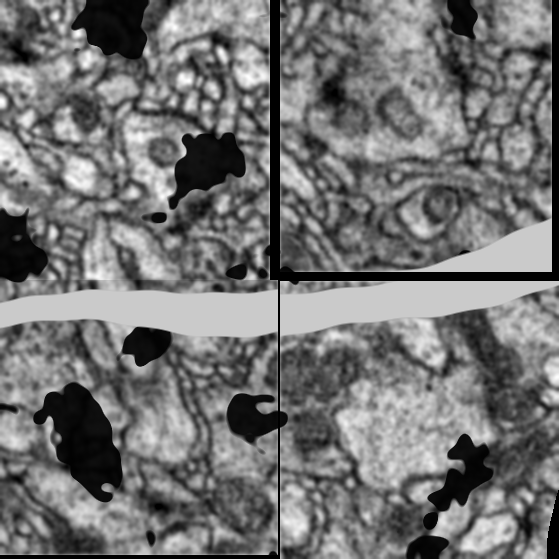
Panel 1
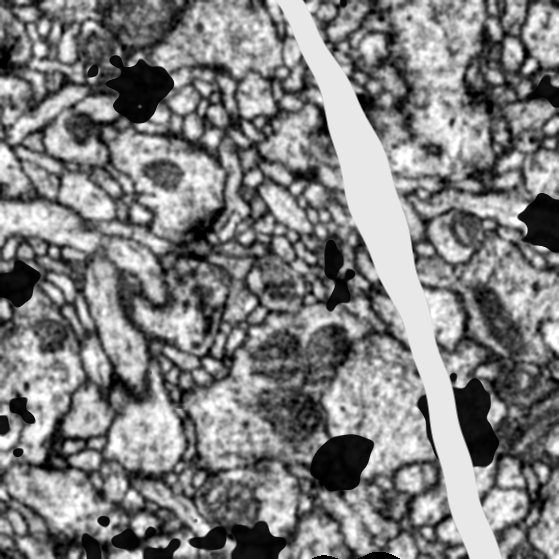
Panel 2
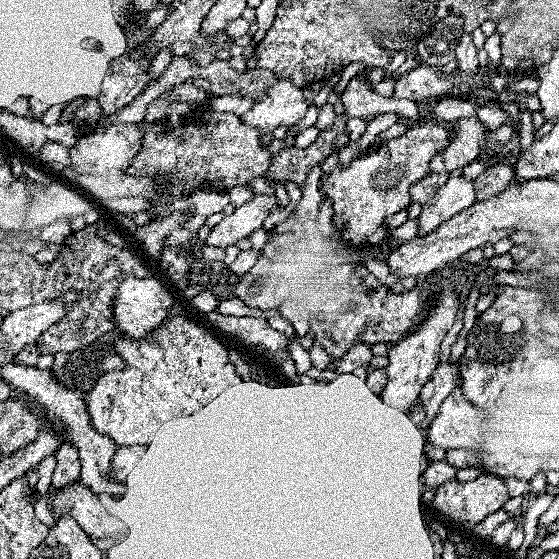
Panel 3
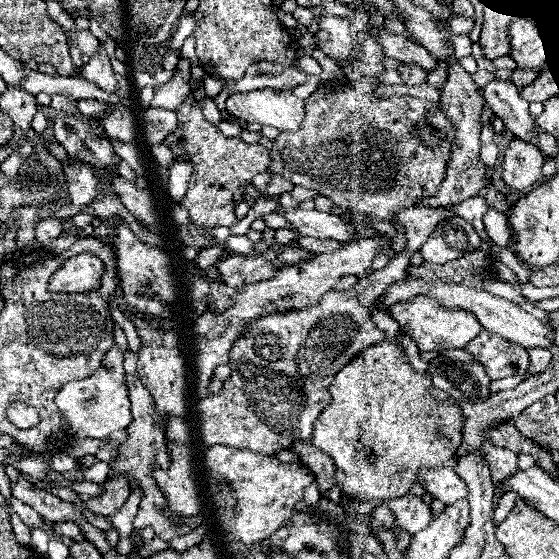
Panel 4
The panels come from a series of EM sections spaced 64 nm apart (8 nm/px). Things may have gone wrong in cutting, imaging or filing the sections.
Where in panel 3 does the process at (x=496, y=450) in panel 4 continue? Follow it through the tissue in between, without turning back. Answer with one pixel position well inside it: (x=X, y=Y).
(x=68, y=467)

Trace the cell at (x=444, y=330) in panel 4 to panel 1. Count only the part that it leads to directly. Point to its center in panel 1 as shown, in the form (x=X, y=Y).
(x=419, y=336)

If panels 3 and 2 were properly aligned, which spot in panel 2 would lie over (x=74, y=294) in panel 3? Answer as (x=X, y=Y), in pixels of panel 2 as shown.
(x=512, y=305)

